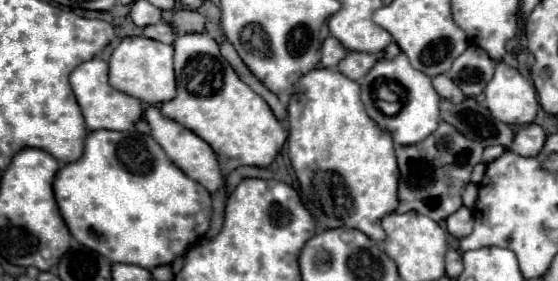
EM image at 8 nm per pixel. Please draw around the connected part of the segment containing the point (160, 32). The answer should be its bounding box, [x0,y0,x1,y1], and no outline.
[142,23,174,43]

